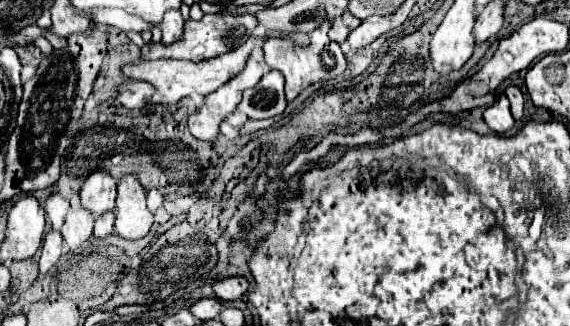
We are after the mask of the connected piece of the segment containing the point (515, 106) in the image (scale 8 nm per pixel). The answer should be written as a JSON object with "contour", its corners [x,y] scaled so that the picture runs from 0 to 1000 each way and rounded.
{"contour":[[[895,261],[895,267],[888,267],[888,298],[895,304],[895,328],[898,328],[898,359],[905,365],[905,371],[912,371],[916,365],[916,353],[919,353],[919,291],[916,291],[916,279],[909,273],[909,267],[902,267],[902,261]]]}

